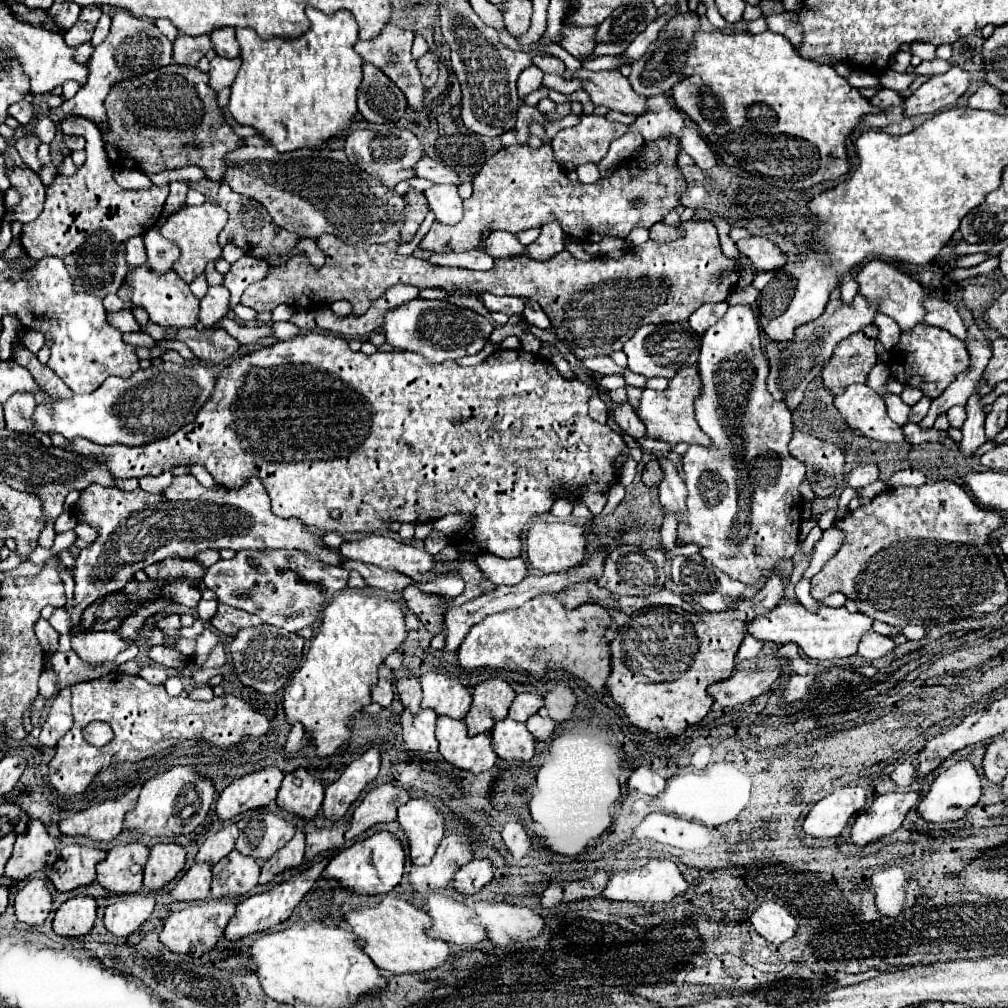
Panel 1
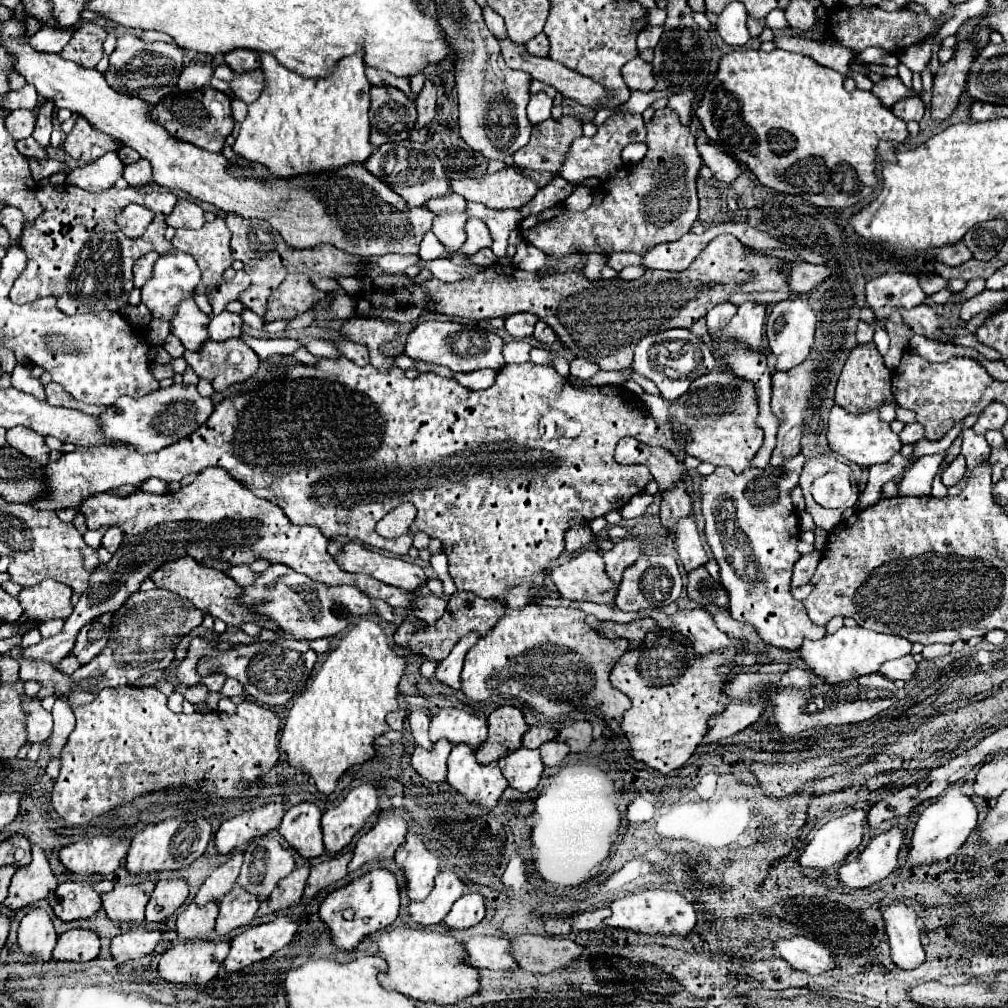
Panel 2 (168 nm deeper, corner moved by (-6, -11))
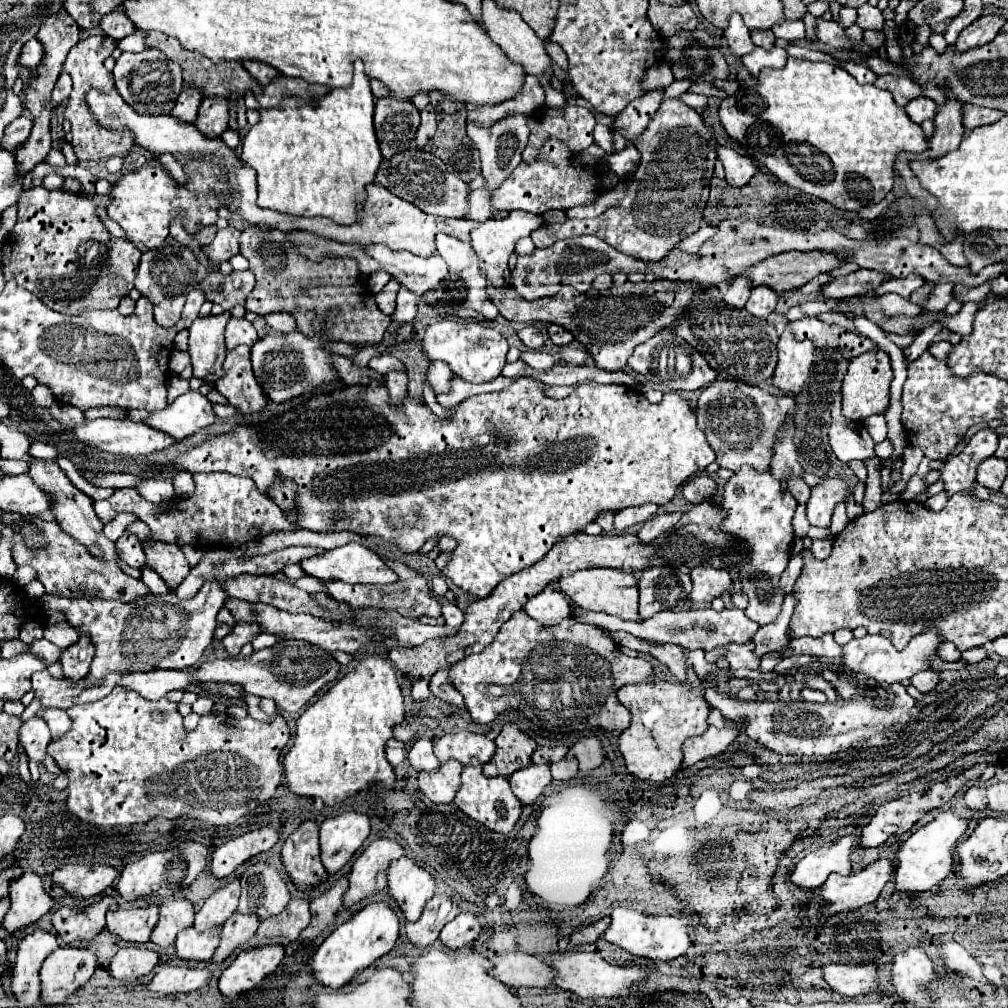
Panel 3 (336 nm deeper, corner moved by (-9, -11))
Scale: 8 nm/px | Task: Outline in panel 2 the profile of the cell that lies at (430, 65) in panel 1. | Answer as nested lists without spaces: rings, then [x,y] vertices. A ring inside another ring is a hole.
[[[426,81],[420,95],[416,97],[416,109],[418,109],[418,127],[426,127],[434,119],[436,109],[436,85],[432,81]]]

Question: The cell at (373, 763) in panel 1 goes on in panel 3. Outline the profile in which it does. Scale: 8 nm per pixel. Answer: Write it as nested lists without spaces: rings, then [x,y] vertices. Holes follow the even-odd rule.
[[[347,811],[319,827],[319,853],[327,873],[339,873],[369,835],[369,817]]]

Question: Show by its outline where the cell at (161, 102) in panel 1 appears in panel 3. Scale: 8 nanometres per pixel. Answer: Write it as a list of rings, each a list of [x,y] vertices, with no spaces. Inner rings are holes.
[[[205,97],[199,107],[195,127],[207,137],[219,137],[229,125],[229,101],[223,97]]]

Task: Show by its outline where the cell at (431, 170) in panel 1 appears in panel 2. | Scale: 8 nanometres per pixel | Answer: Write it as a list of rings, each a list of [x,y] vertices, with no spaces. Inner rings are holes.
[[[506,167],[478,179],[450,181],[450,189],[466,201],[478,201],[490,209],[520,209],[536,195],[536,185],[514,167]]]

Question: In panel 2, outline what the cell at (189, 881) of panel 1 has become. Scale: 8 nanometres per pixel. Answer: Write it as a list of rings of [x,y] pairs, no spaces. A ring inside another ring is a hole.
[[[210,901],[210,905],[188,903],[184,913],[180,913],[176,919],[176,931],[178,931],[180,939],[190,941],[190,939],[210,937],[214,931],[216,915],[218,915],[216,901]]]

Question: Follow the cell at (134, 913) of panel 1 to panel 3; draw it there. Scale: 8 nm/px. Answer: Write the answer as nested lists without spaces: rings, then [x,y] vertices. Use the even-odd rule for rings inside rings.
[[[125,947],[119,949],[111,961],[111,975],[123,983],[135,983],[143,975],[151,973],[153,967],[159,963],[159,955],[149,949],[139,947]]]

